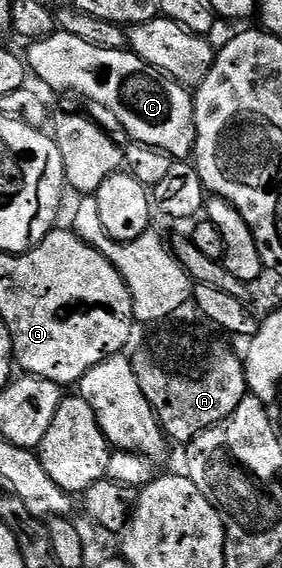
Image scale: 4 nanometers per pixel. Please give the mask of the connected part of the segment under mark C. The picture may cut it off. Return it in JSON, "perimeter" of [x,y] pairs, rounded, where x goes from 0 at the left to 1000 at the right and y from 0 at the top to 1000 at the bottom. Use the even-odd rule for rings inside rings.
{"perimeter":[[[199,56],[167,67],[145,67],[96,79],[85,107],[103,129],[121,130],[163,151],[191,158],[252,158],[348,187],[365,187],[411,213],[433,220],[461,250],[493,250],[574,264],[621,282],[660,282],[688,269],[695,254],[695,211],[688,210],[688,169],[663,153],[546,123],[496,99],[482,99],[457,86],[387,88],[340,85],[340,77],[312,77],[312,70],[284,70],[284,63],[255,63]]]}

